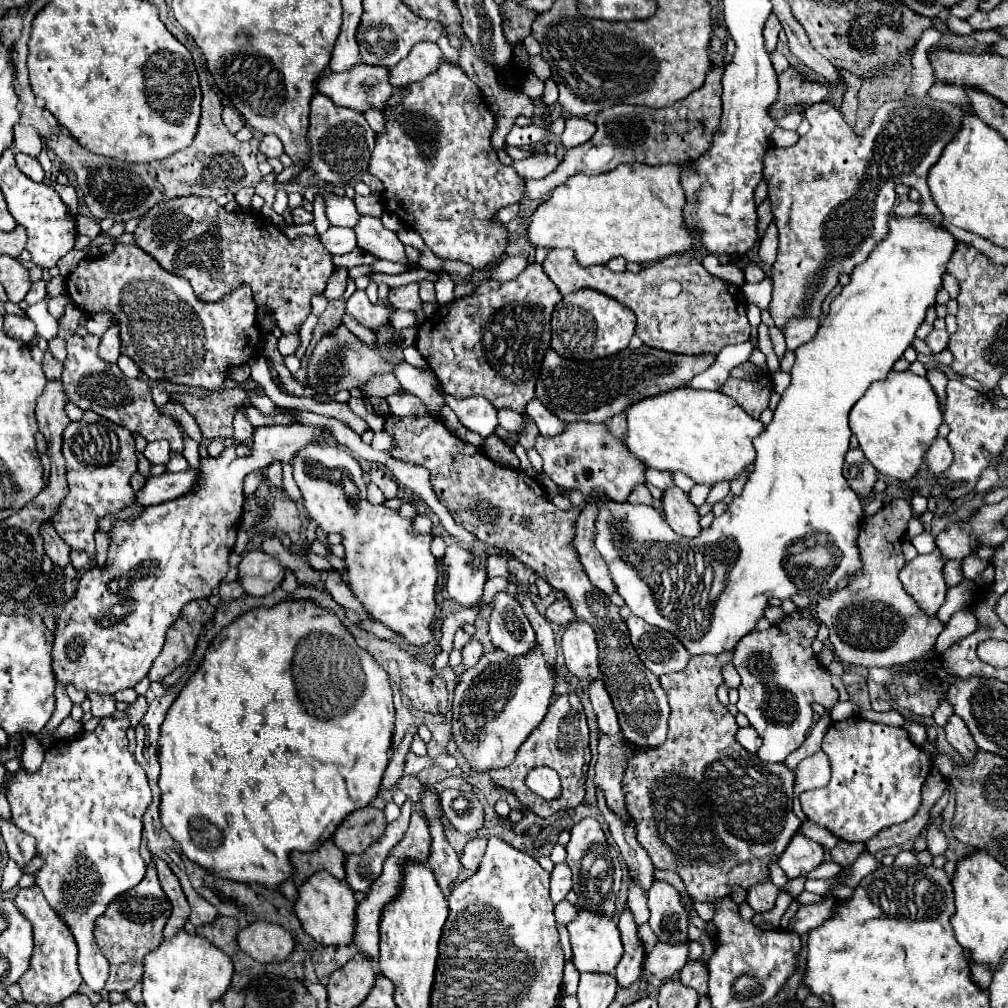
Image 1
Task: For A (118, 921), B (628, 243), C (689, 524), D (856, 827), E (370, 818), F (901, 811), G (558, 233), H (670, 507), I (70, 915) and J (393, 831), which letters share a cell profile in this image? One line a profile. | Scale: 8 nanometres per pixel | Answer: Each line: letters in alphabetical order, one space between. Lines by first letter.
A
B G
C H
D F
E
I
J

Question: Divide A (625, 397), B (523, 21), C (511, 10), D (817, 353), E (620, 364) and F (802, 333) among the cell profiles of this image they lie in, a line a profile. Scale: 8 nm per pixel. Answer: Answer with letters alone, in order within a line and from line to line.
A E
B C
D
F

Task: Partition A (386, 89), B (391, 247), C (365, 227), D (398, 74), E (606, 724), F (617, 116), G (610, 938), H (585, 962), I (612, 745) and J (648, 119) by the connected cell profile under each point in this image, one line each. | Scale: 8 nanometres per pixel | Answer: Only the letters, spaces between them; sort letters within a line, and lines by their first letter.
A
B C
D
E
F J
G H
I

